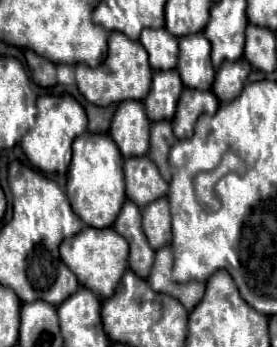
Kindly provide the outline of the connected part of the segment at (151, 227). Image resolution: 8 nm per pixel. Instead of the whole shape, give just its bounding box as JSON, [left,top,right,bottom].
[143,197,171,249]

